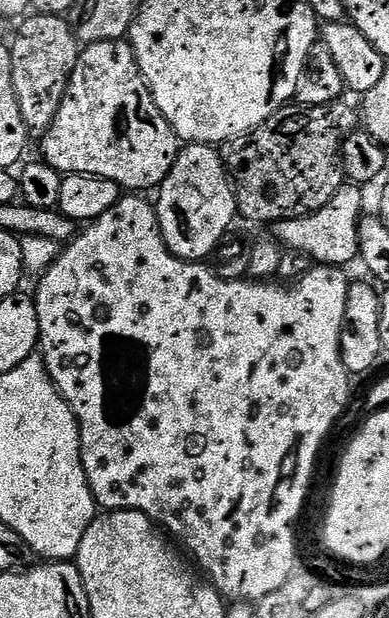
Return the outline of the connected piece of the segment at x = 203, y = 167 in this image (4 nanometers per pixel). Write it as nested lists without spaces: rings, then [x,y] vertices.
[[[184,144],[169,175],[158,186],[159,201],[154,202],[159,215],[163,241],[169,251],[182,261],[202,262],[223,241],[227,228],[237,221],[235,187],[223,163],[222,152],[214,145]]]

